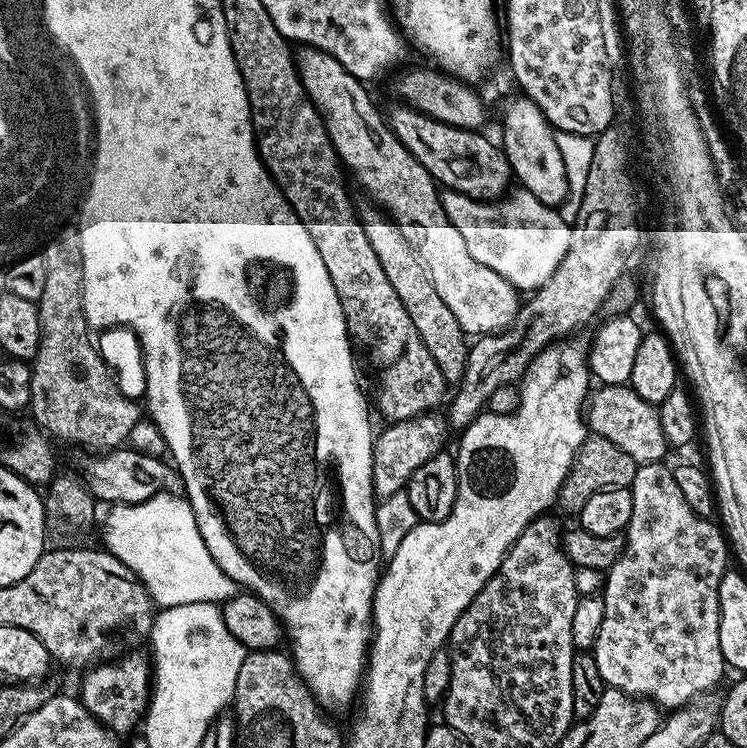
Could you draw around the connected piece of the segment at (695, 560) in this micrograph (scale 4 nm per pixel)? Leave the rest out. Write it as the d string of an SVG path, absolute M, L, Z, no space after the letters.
M662 462L639 465L635 472L634 482L632 483L630 491L632 494L631 520L628 523L626 535L624 536L624 553L620 555L620 557L618 558L618 562L614 562L614 566L608 569L606 573L606 579L603 581L602 584L602 595L604 597L604 613L602 614L602 630L598 630L598 638L596 639L594 655L596 661L598 662L598 674L602 674L602 678L604 679L605 685L607 685L607 687L622 690L628 696L634 696L637 698L650 700L653 704L659 706L661 709L675 710L693 703L693 701L695 701L697 698L700 698L696 696L702 695L703 692L710 691L711 688L714 687L715 684L723 678L724 672L726 673L726 665L724 663L724 659L722 658L720 643L718 642L718 630L720 629L720 583L722 582L722 578L724 577L725 572L729 571L730 568L730 564L728 564L728 552L730 556L730 544L729 541L726 539L725 533L721 531L721 529L717 527L717 525L716 529L715 526L711 524L713 522L711 519L694 514L694 512L690 508L690 504L686 502L686 498L683 497L682 490L679 489L678 482L675 481L672 468L669 465L666 466L666 464Z

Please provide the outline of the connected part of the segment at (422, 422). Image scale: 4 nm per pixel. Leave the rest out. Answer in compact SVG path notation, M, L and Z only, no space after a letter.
M438 412L395 421L384 427L388 428L381 432L379 429L372 445L372 491L380 498L403 491L414 472L434 454L443 451L448 433L447 419Z

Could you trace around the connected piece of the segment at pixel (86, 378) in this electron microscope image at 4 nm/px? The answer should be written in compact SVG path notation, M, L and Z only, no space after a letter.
M68 226L56 233L42 249L46 262L46 286L42 289L42 298L38 301L40 309L40 348L36 351L35 360L31 361L32 402L31 419L41 432L53 441L61 440L64 444L77 444L80 448L89 448L92 454L103 454L111 449L119 448L124 440L136 428L142 416L142 408L135 400L122 394L116 385L116 377L111 368L100 356L97 341L90 331L84 313L84 279L82 278L82 246L80 234L75 227Z

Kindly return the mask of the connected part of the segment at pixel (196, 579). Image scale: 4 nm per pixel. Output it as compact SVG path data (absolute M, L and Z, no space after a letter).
M159 492L141 504L118 504L107 509L108 517L104 520L103 547L128 567L134 575L144 583L150 594L153 605L157 609L181 606L187 603L221 602L237 595L238 586L214 562L202 534L198 530L198 522L194 518L194 510L188 505L183 495L175 492Z

